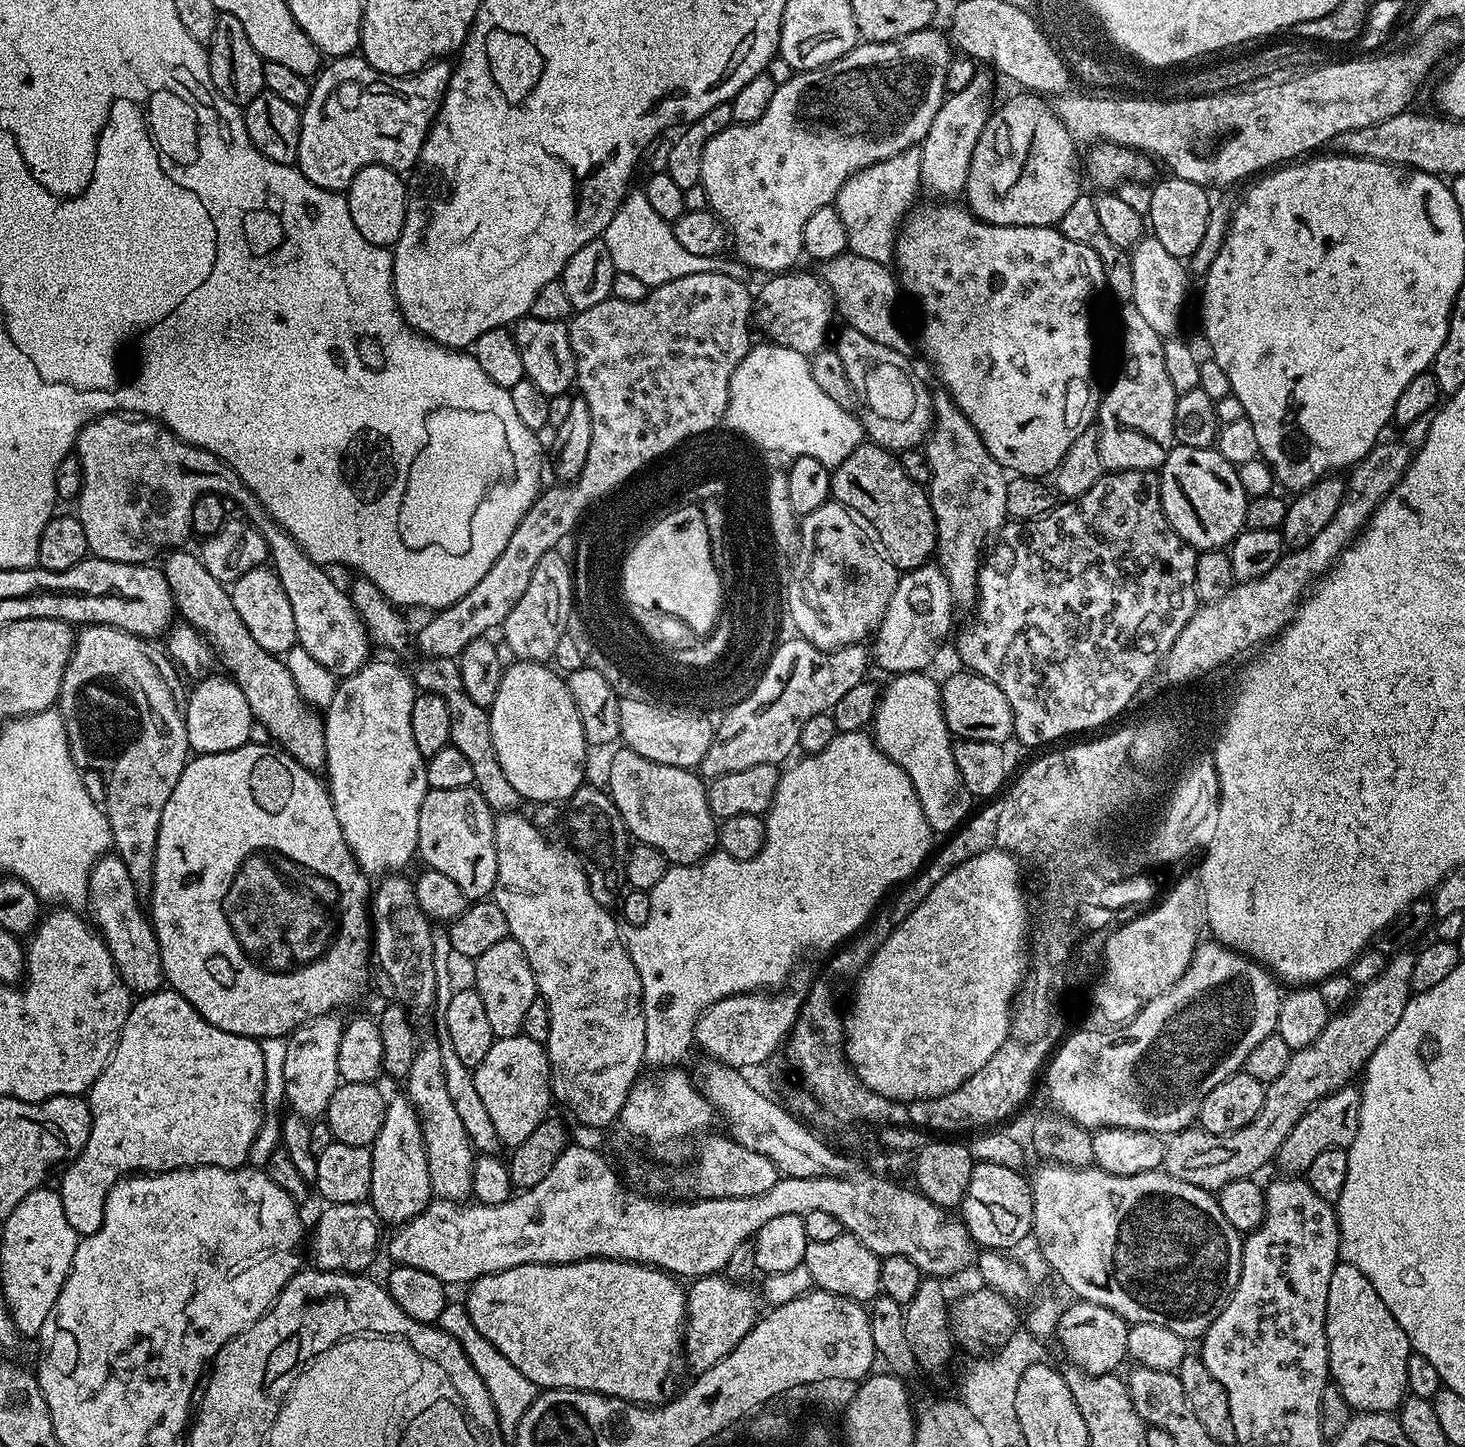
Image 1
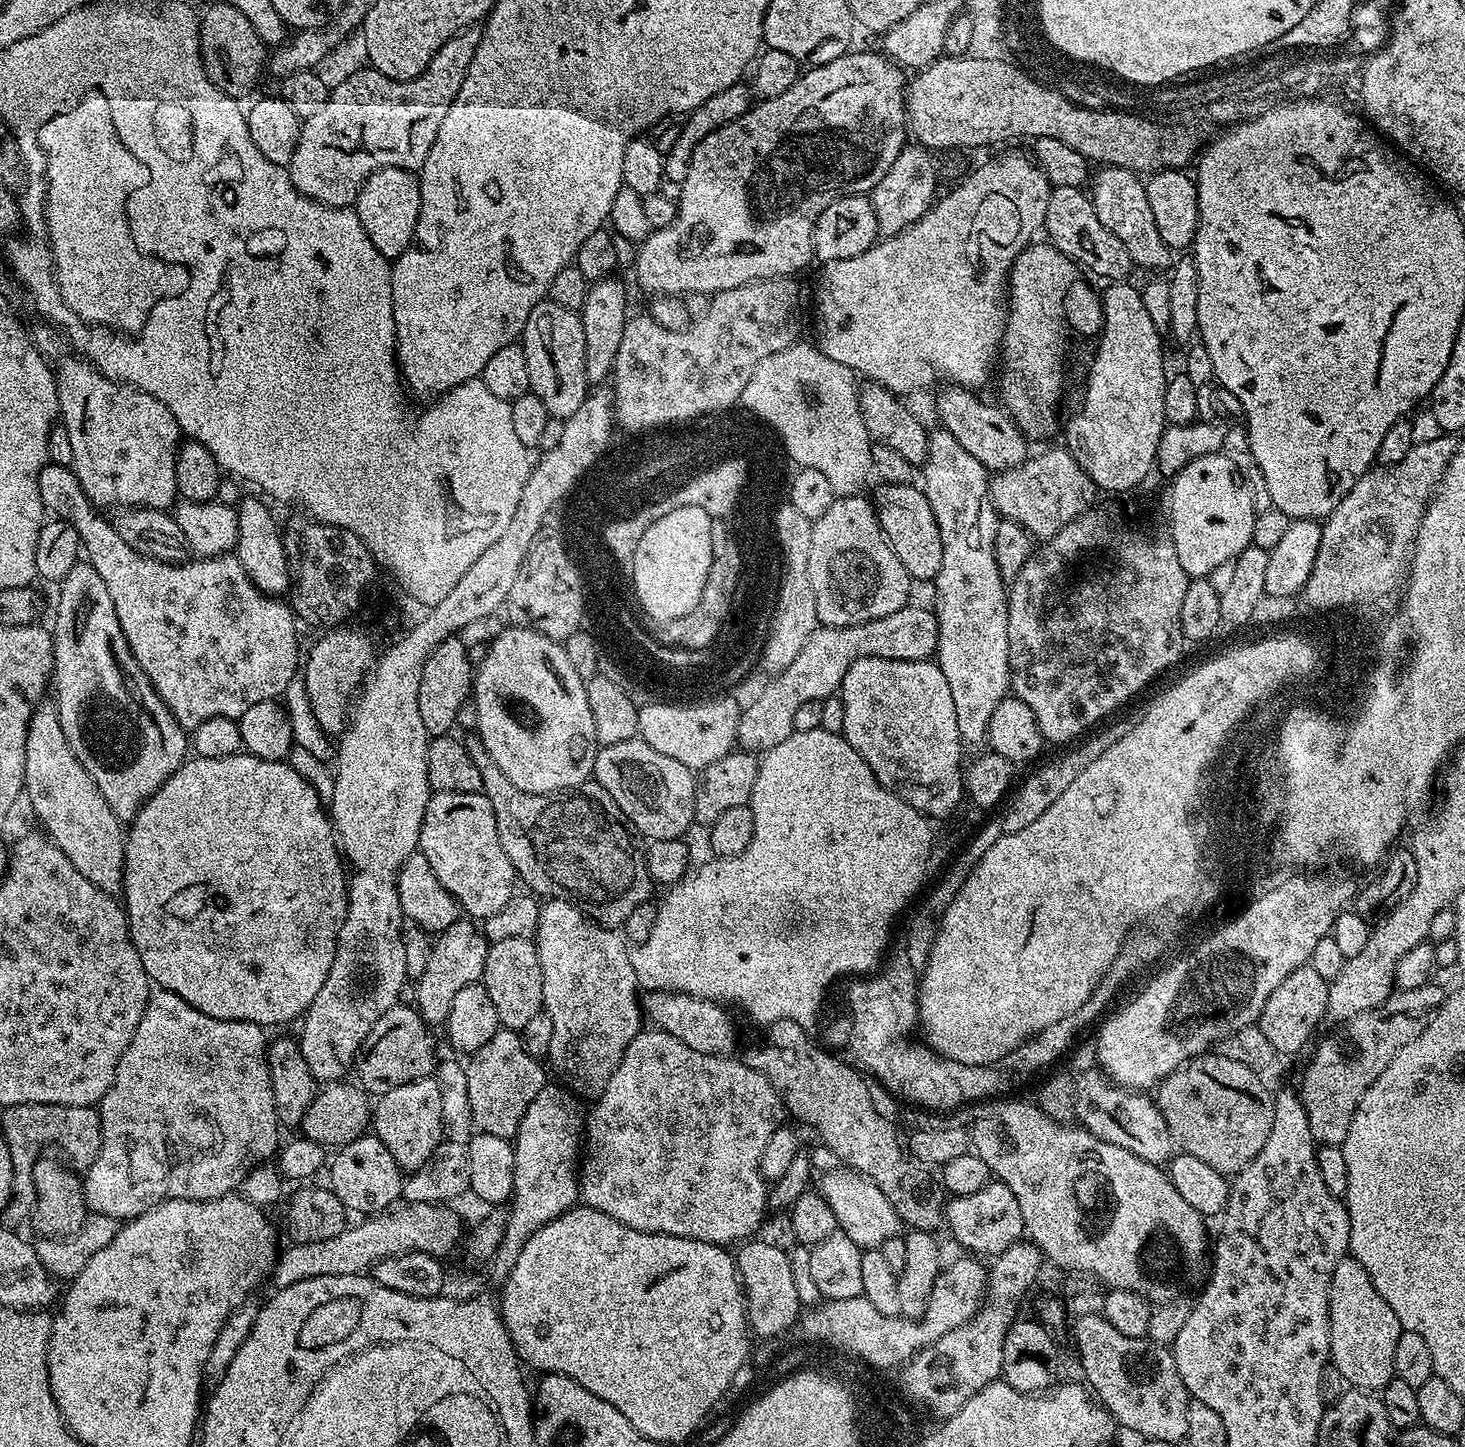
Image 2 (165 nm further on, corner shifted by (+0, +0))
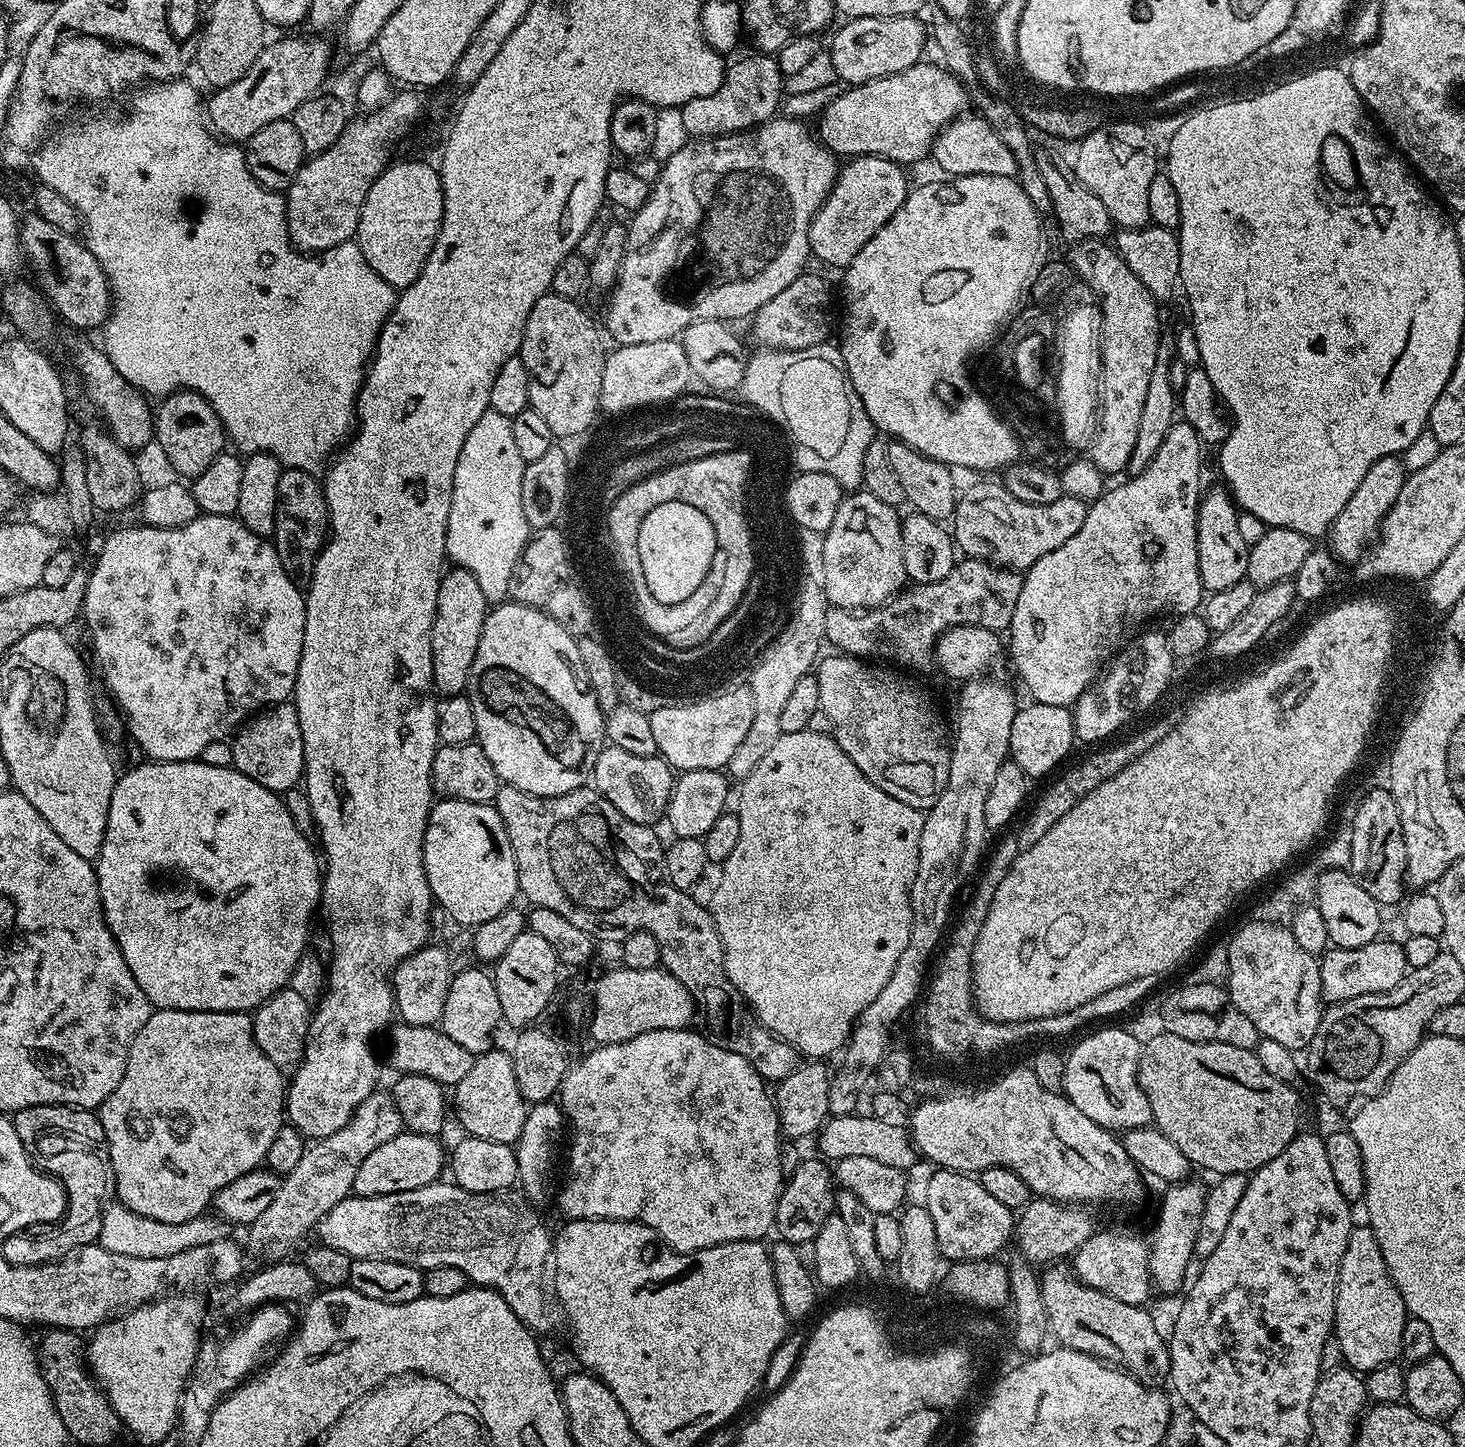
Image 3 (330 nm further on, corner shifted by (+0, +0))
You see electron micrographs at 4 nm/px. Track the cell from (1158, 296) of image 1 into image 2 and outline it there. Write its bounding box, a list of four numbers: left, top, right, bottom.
[1090,166,1174,269]

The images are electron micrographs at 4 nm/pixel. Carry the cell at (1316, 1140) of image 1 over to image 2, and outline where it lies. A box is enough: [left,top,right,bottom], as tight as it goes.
[1298,982,1445,1145]

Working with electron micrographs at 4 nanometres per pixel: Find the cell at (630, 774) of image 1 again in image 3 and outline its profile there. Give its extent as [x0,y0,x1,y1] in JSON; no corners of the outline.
[591,746,674,825]

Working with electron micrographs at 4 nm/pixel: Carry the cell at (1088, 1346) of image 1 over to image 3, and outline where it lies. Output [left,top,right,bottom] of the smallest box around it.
[1148,1178,1205,1296]

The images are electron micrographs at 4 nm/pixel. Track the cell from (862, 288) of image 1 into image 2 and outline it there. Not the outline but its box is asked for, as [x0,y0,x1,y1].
[936,385,1030,471]

